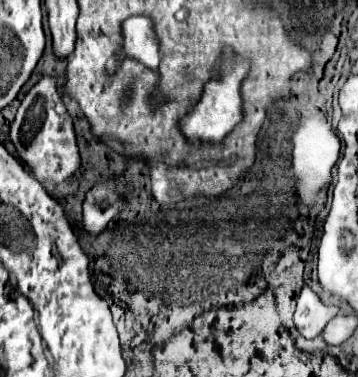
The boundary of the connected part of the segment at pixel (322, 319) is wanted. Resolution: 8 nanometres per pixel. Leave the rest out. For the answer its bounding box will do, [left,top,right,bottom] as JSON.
[294,287,338,339]

